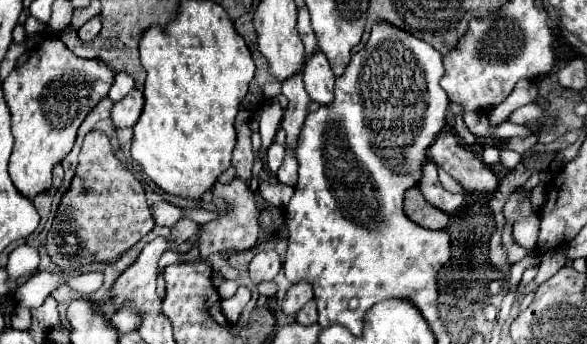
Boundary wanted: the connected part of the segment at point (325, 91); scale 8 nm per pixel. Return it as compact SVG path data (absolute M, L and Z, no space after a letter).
M317 51L311 59L307 59L303 69L303 83L311 101L317 101L319 105L333 103L335 75L329 67L327 57L321 51Z

